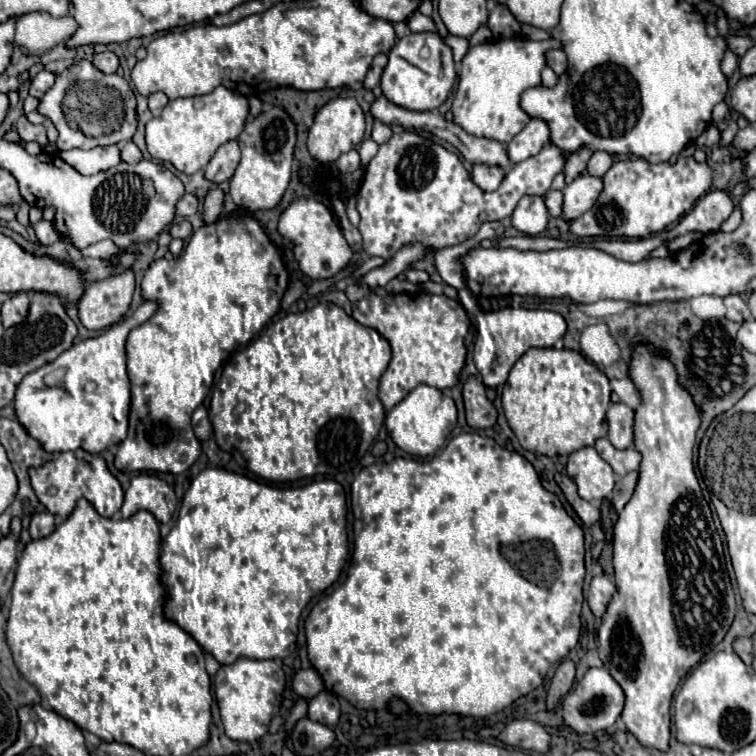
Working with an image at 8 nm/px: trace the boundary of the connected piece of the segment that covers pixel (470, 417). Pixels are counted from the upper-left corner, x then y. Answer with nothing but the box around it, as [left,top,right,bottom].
[463,376,497,428]

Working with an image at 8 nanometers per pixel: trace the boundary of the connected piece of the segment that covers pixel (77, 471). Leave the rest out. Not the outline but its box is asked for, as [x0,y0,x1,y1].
[29,450,124,516]

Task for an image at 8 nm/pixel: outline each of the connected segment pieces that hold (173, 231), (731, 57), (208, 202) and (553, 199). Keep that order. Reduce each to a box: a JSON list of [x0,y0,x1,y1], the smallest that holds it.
[[169,220,191,240],[721,50,737,80],[203,186,225,224],[545,190,563,218]]

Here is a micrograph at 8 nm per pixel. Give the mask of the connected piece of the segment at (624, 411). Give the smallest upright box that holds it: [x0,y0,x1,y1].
[607,404,633,448]

